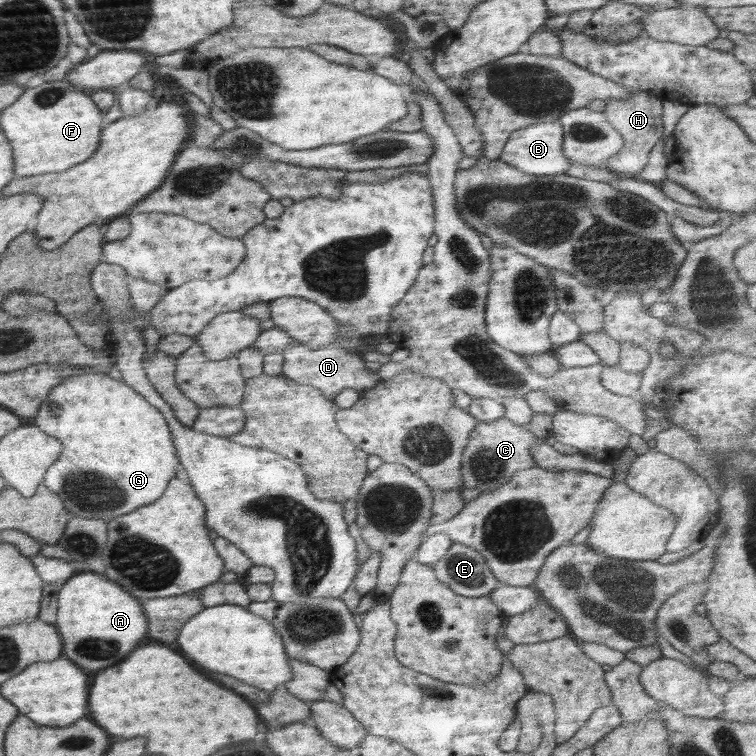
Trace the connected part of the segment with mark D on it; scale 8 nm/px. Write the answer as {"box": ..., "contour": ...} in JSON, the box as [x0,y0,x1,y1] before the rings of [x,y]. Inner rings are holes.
{"box":[281,344,382,401],"contour":[[[292,344],[285,348],[282,353],[284,364],[281,375],[298,382],[298,384],[308,384],[318,388],[326,398],[330,398],[332,401],[344,389],[369,390],[369,388],[382,381],[380,373],[366,369],[361,353],[350,352],[342,347],[311,348],[305,344]]]}

